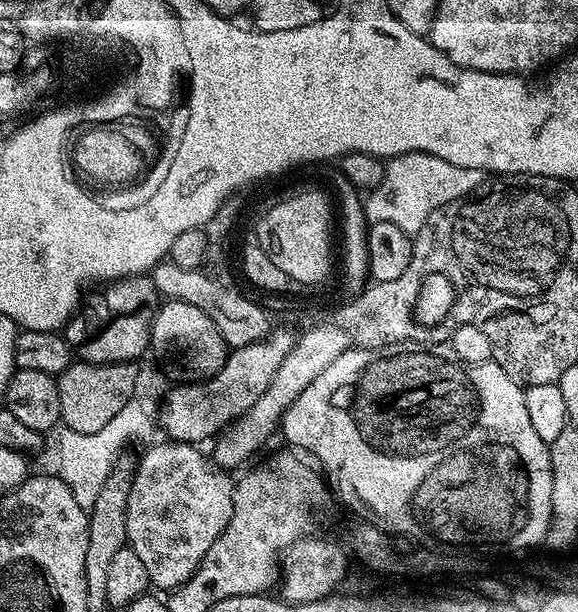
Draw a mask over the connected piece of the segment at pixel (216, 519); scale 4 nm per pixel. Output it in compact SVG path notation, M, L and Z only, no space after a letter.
M164 441L165 443L157 443L154 447L149 447L145 451L145 456L137 463L137 472L132 472L131 482L129 484L129 500L127 501L126 510L126 525L128 539L128 546L135 549L143 560L143 565L147 569L147 577L150 584L154 588L162 587L165 593L172 592L174 589L181 586L182 583L187 582L190 577L197 571L198 565L203 561L203 557L207 553L207 549L211 549L211 545L223 533L223 529L227 529L227 521L231 521L233 513L233 492L235 488L235 479L228 470L217 466L216 462L208 454L201 452L200 446L192 443L178 443L176 441Z

